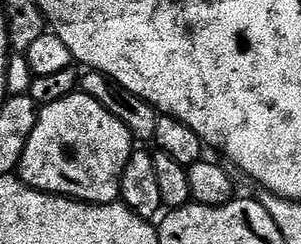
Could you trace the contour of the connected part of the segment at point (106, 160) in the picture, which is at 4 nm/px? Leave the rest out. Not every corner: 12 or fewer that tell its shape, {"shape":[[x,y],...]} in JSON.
{"shape":[[73,92],[37,113],[16,175],[115,204],[130,125]]}

